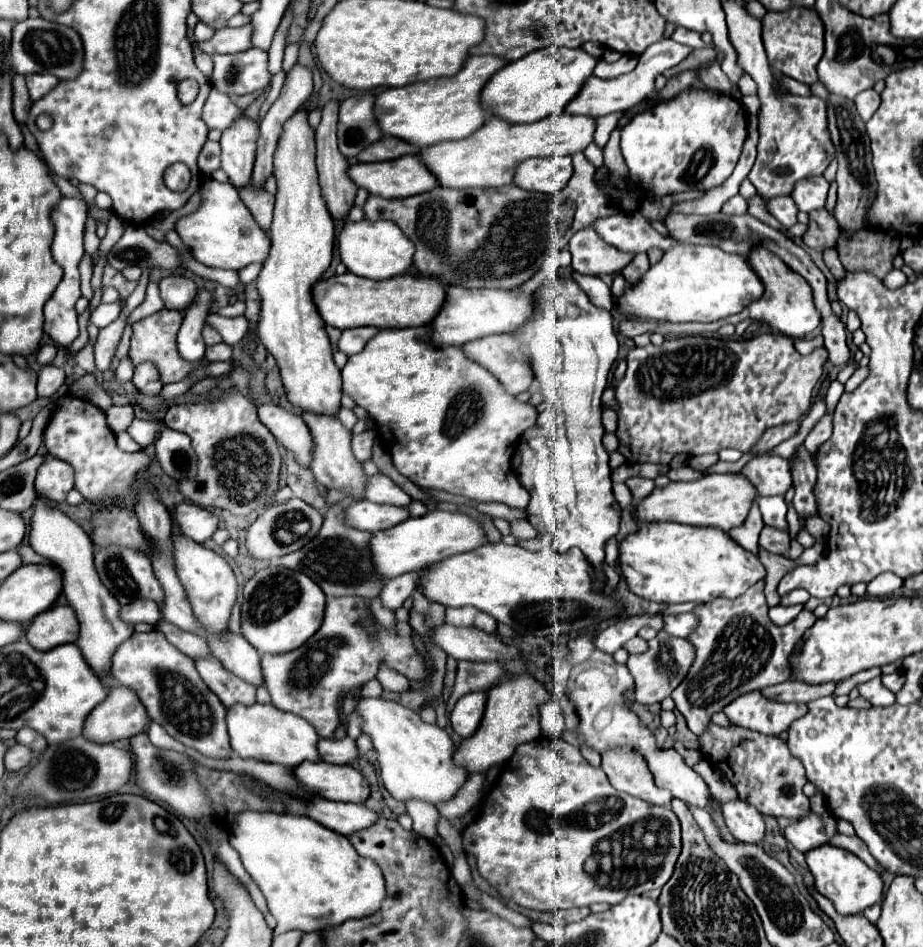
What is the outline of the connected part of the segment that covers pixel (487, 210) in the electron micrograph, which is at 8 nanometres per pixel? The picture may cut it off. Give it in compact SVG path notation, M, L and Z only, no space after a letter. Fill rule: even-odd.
M575 153L573 157L573 177L565 185L563 191L555 195L545 193L533 193L523 191L515 185L505 185L499 189L441 189L435 187L427 193L405 197L405 199L383 199L383 197L369 197L365 203L365 217L369 221L395 221L399 229L405 233L409 241L415 245L415 257L413 263L417 271L425 277L437 277L443 285L461 285L465 289L515 289L523 281L527 281L531 275L535 275L545 257L547 251L563 249L571 235L589 227L599 217L611 215L613 211L619 211L615 203L607 201L605 195L593 185L593 163L583 155Z

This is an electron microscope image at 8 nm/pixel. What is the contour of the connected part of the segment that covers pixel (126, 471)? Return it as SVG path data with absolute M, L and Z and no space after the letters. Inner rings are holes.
M73 395L57 397L55 409L43 431L43 443L51 455L67 461L75 469L75 489L79 489L89 501L123 497L137 471L143 471L149 465L145 453L123 453L117 447L115 433L109 429L105 413L99 407Z

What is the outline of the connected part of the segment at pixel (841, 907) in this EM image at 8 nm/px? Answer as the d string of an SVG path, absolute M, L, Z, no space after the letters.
M823 845L823 847L807 851L805 859L807 859L809 871L815 879L815 889L823 897L833 901L835 909L841 915L863 913L867 907L881 901L881 897L883 897L883 879L881 879L881 875L877 875L873 869L869 869L857 855L853 855L853 853L849 853L841 847Z

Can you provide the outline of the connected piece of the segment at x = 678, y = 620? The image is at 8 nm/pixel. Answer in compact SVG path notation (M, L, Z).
M679 613L679 615L665 615L665 631L675 637L689 637L693 629L697 629L697 617L693 613Z

